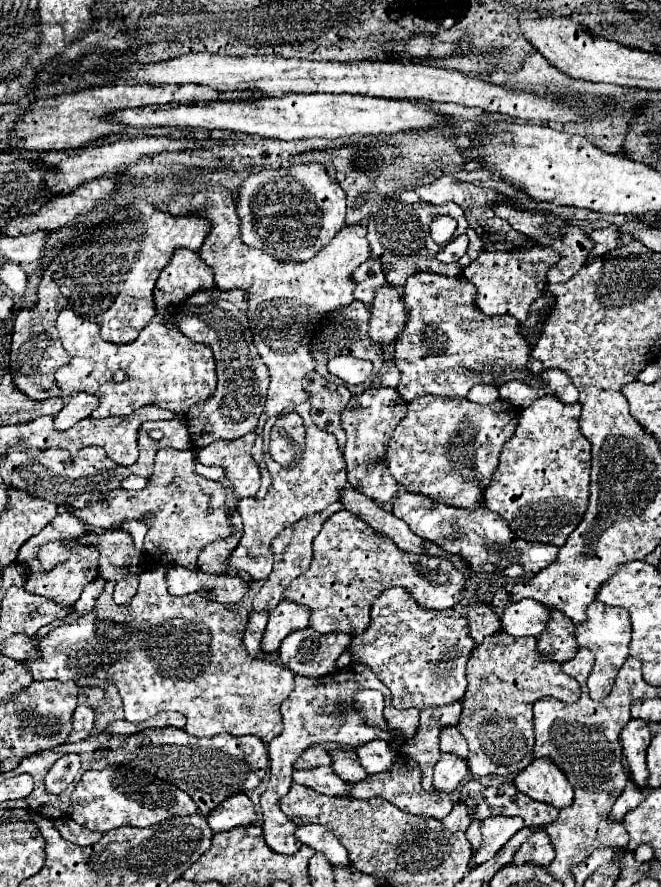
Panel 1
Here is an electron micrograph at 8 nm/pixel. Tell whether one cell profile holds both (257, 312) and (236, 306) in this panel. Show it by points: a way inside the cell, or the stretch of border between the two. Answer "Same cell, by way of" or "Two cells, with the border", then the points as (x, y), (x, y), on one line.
Two cells, with the border (215, 288), (225, 292), (241, 289), (241, 292), (245, 293), (246, 313), (250, 324), (250, 331), (252, 332), (253, 344), (266, 366)

